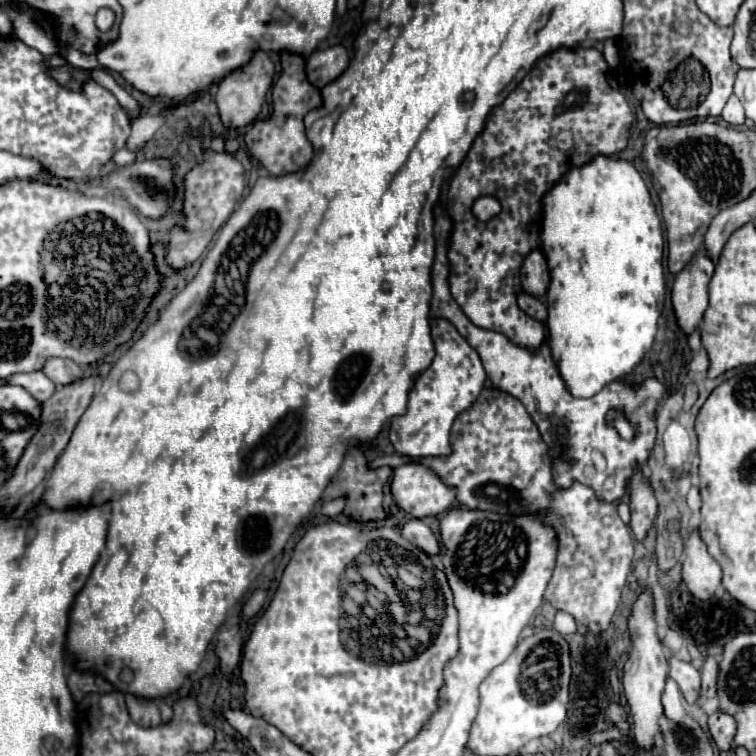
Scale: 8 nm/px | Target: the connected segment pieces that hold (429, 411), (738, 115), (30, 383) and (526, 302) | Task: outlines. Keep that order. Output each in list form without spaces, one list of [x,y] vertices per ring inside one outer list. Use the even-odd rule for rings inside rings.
[[[434,319],[432,339],[436,347],[436,357],[432,365],[416,379],[414,387],[408,393],[408,411],[406,415],[391,419],[389,440],[396,452],[408,457],[440,457],[450,453],[450,429],[458,413],[468,409],[472,401],[480,395],[486,373],[478,353],[468,345],[456,327],[448,319]]]
[[[732,95],[730,99],[728,99],[728,103],[726,103],[726,107],[724,107],[724,111],[722,111],[722,119],[728,123],[728,125],[732,125],[732,127],[740,127],[740,125],[744,125],[744,107],[740,105],[740,101],[738,101],[738,97],[736,95]]]
[[[32,371],[32,373],[16,373],[12,375],[6,385],[20,385],[24,389],[28,389],[28,393],[32,393],[32,397],[36,397],[36,401],[46,401],[56,385],[42,373],[42,371]]]
[[[520,293],[520,295],[518,295],[518,303],[520,303],[520,307],[522,307],[528,315],[532,315],[534,319],[546,321],[546,305],[544,305],[540,299],[536,299],[536,297],[528,295],[528,293]]]

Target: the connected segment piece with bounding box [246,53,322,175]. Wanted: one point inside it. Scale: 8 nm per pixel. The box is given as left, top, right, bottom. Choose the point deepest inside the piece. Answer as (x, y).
(279, 143)

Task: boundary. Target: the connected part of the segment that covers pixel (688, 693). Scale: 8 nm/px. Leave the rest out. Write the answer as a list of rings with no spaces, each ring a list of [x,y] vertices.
[[[676,657],[670,659],[670,677],[678,683],[682,695],[688,703],[696,703],[700,691],[700,673],[692,667],[692,663],[680,661]]]

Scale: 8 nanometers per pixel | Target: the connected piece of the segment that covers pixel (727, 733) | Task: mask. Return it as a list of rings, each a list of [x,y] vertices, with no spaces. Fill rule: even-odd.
[[[716,711],[708,719],[708,727],[710,727],[710,735],[712,735],[714,743],[718,745],[718,749],[720,751],[730,751],[732,745],[734,745],[734,735],[736,735],[734,717]]]

